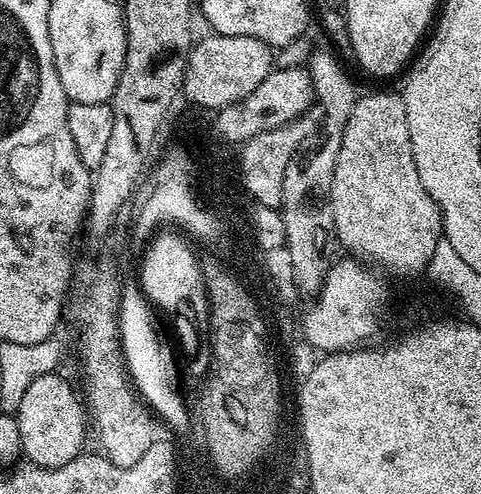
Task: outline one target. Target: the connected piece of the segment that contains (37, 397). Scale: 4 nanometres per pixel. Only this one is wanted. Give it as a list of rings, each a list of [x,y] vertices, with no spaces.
[[[51,373],[36,377],[20,401],[16,418],[20,425],[20,441],[23,456],[38,467],[68,465],[76,456],[83,454],[86,443],[88,411],[83,400],[74,392],[74,387],[62,376]]]

